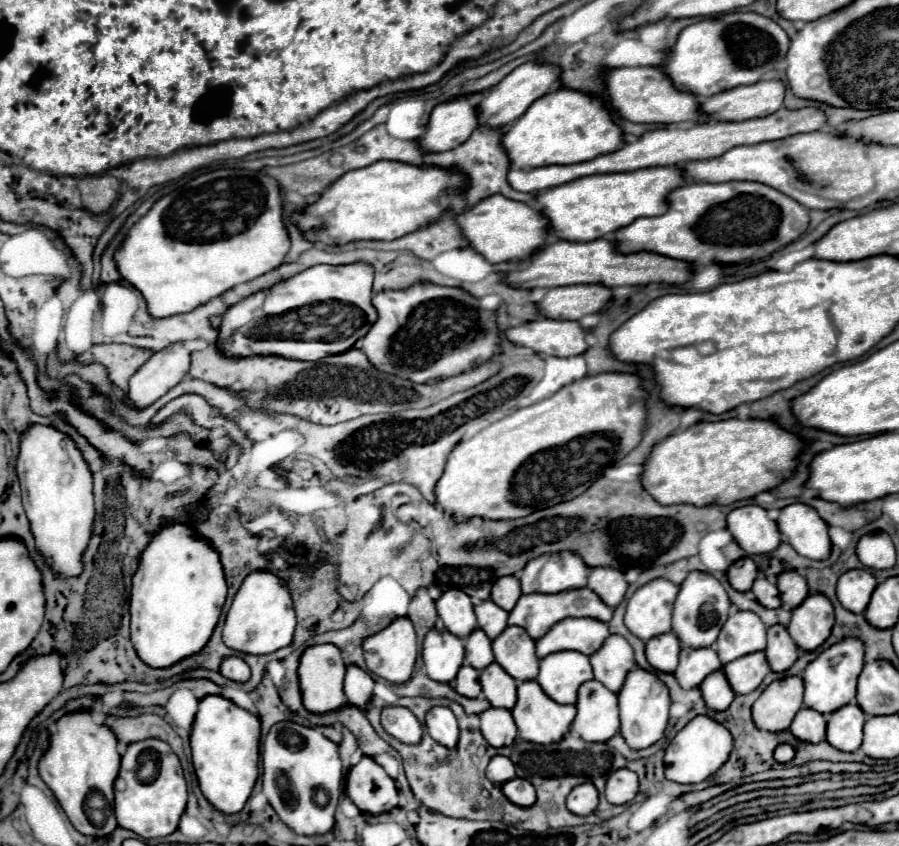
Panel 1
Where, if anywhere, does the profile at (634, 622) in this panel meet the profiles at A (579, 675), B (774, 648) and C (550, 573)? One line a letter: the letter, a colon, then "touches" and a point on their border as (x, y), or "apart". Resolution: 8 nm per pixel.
A: apart
B: apart
C: apart

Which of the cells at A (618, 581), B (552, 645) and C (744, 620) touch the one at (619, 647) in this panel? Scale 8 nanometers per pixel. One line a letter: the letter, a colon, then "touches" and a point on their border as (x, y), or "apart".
A: apart
B: touches (599, 646)
C: apart

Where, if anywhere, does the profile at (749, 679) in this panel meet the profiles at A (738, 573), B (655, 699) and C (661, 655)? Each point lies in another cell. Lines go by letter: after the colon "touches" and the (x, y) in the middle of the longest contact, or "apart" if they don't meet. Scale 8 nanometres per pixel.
A: apart
B: apart
C: apart

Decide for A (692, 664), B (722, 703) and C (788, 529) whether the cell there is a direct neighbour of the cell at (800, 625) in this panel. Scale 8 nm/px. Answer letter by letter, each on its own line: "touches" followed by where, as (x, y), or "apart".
A: apart
B: apart
C: apart

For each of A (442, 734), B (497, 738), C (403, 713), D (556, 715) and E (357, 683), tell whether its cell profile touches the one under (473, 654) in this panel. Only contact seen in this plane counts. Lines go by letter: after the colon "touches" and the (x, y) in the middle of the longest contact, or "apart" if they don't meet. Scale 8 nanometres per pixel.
A: apart
B: apart
C: apart
D: apart
E: apart

